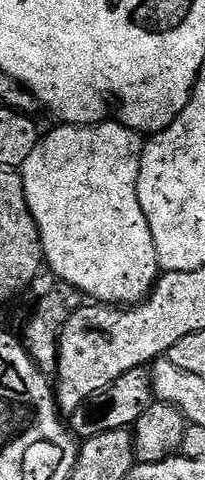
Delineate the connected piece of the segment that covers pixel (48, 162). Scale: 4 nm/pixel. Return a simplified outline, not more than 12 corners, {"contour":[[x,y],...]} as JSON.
{"contour":[[59,124],[20,170],[45,268],[91,302],[160,276],[143,134]]}

